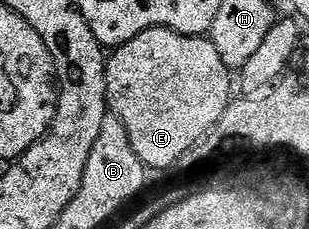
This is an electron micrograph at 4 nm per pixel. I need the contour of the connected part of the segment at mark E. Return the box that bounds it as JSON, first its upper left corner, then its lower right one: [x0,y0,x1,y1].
[106,26,232,171]

